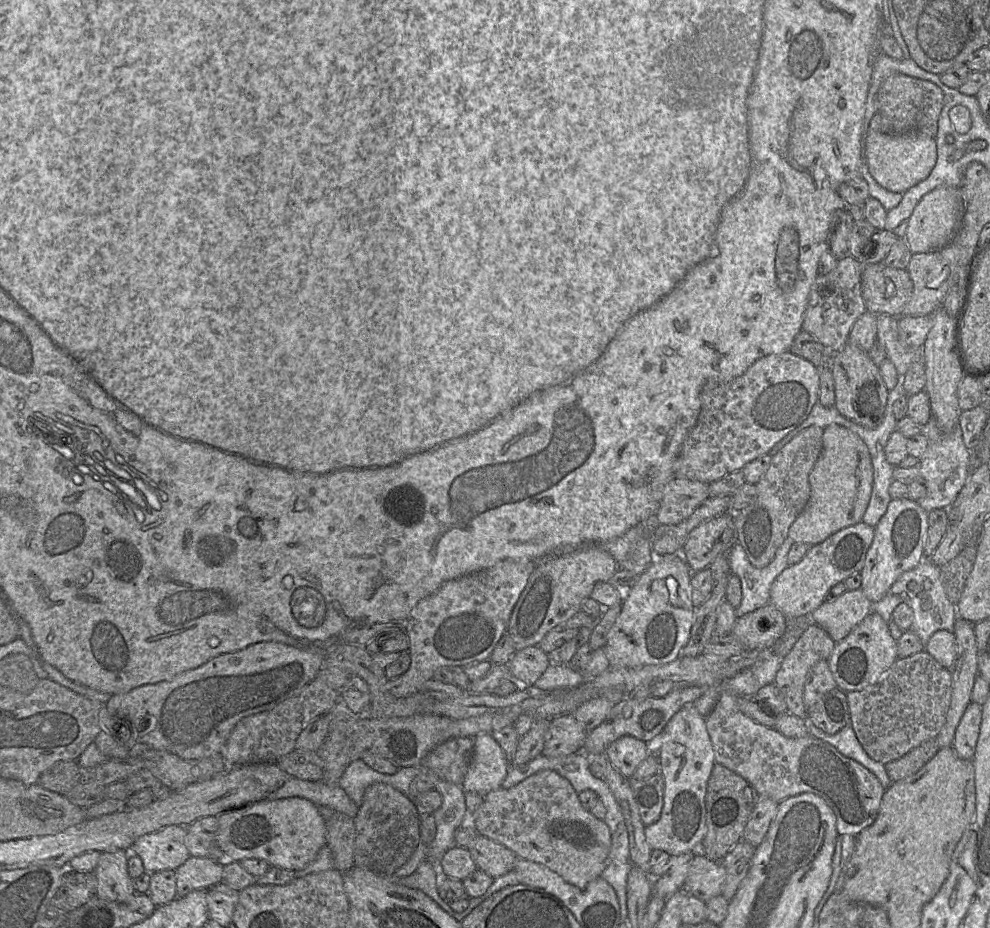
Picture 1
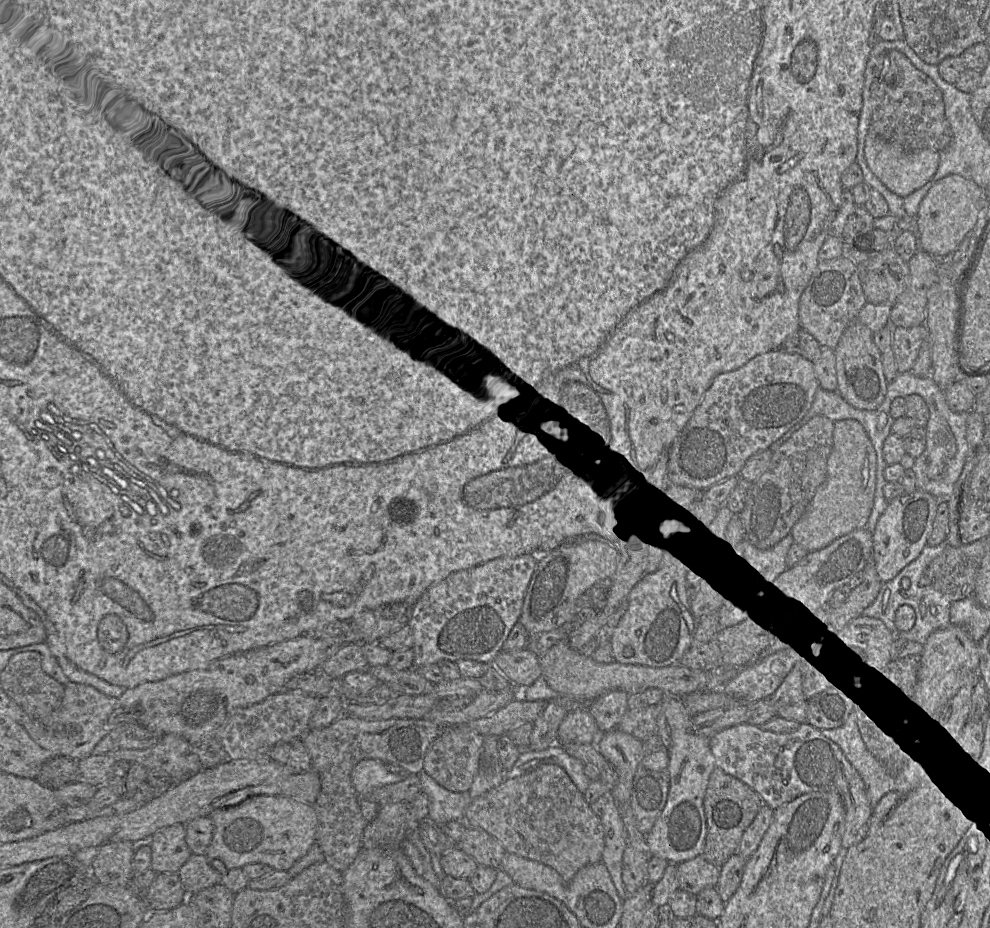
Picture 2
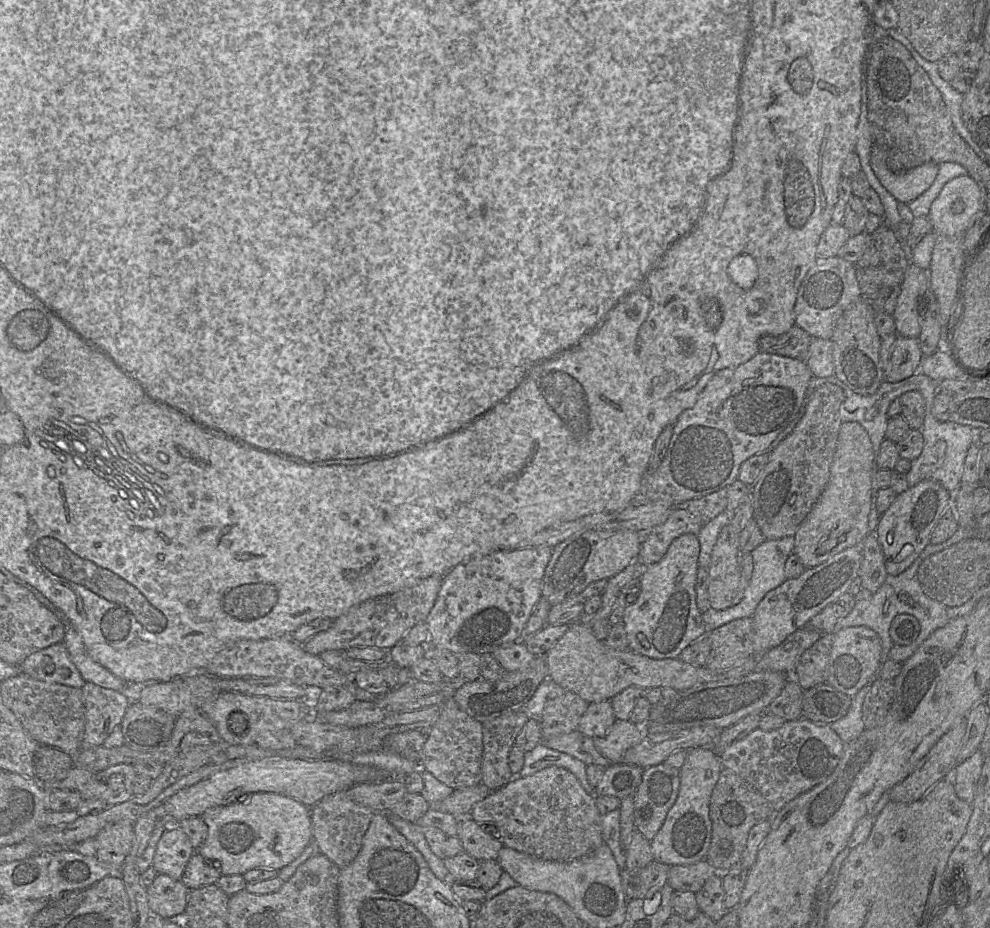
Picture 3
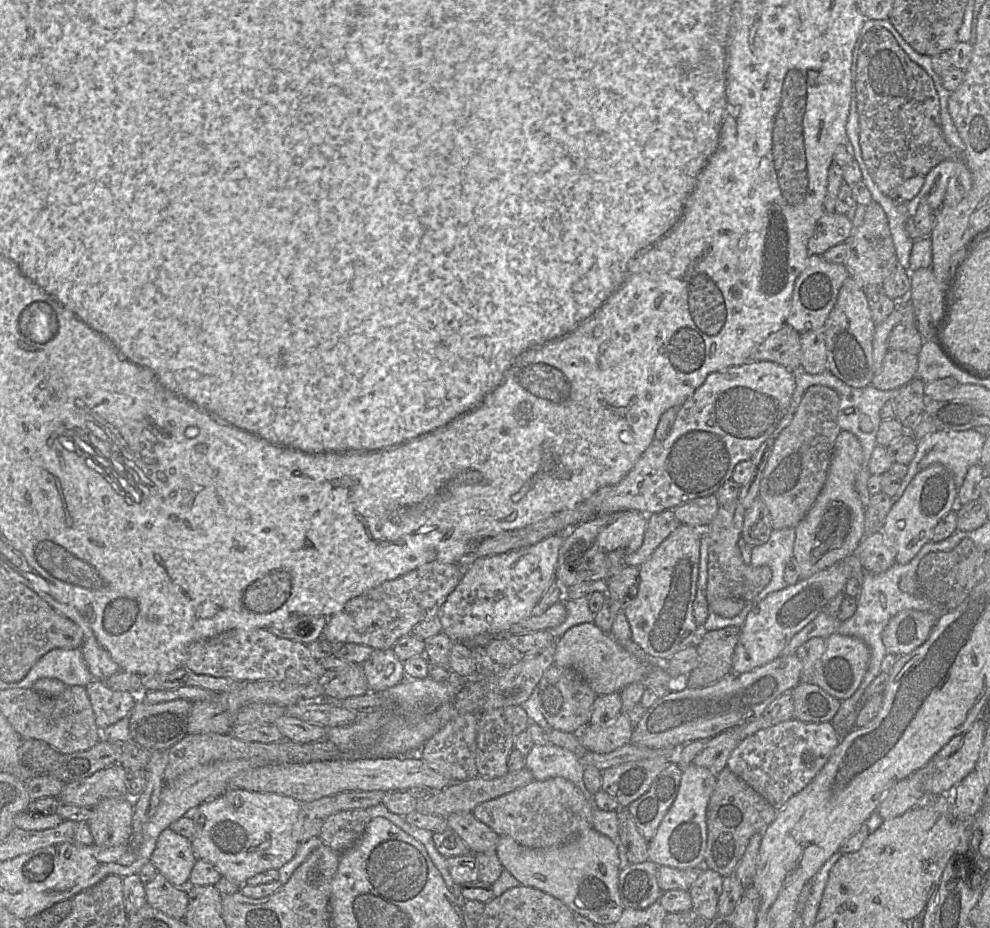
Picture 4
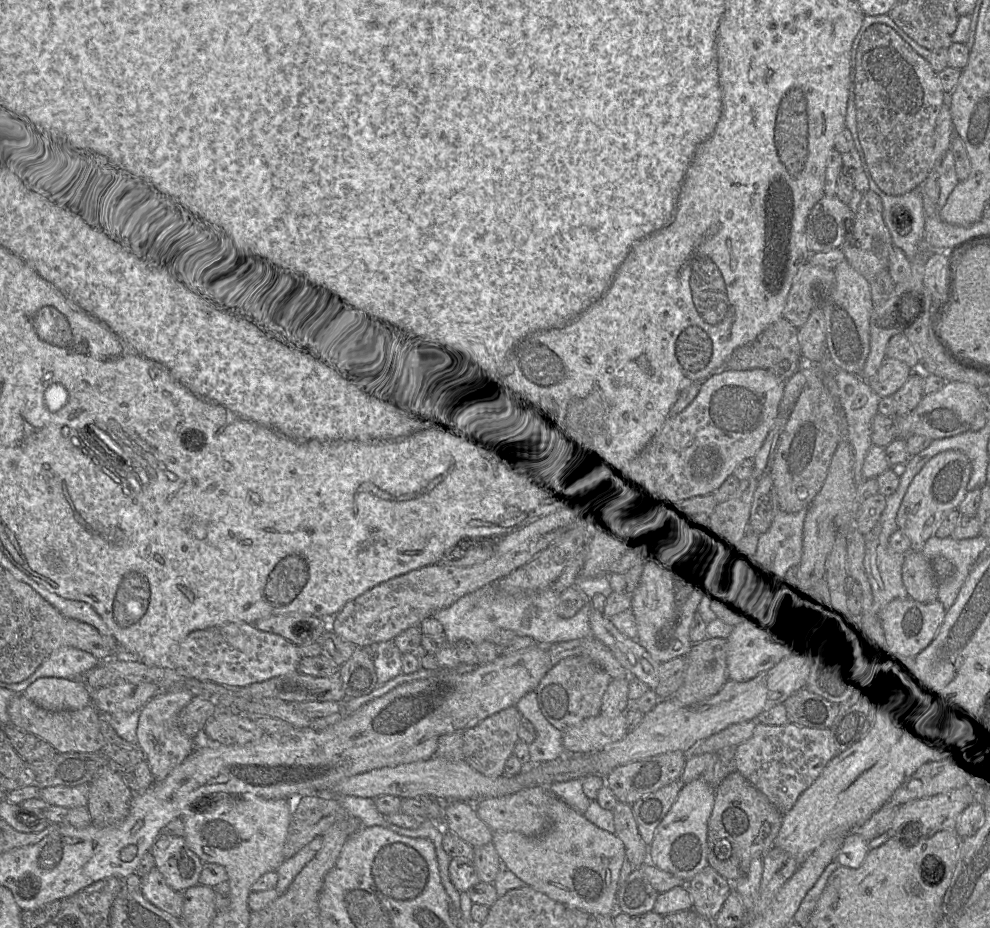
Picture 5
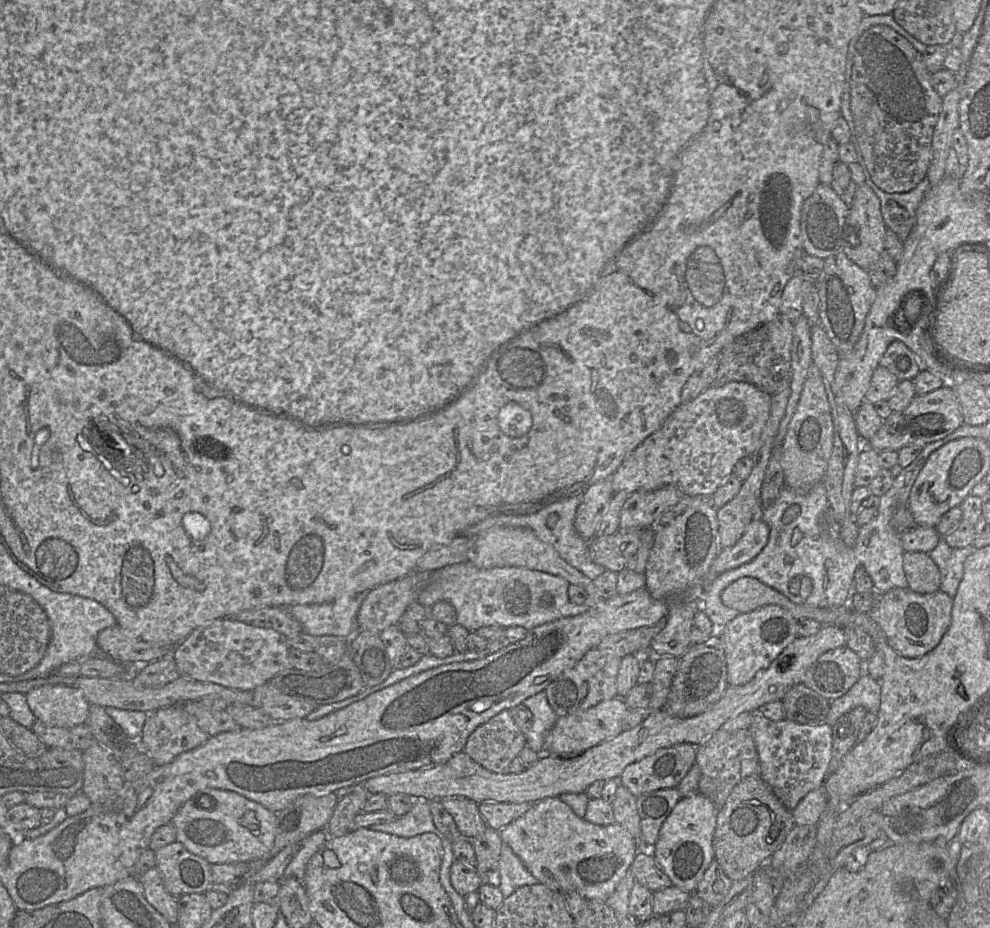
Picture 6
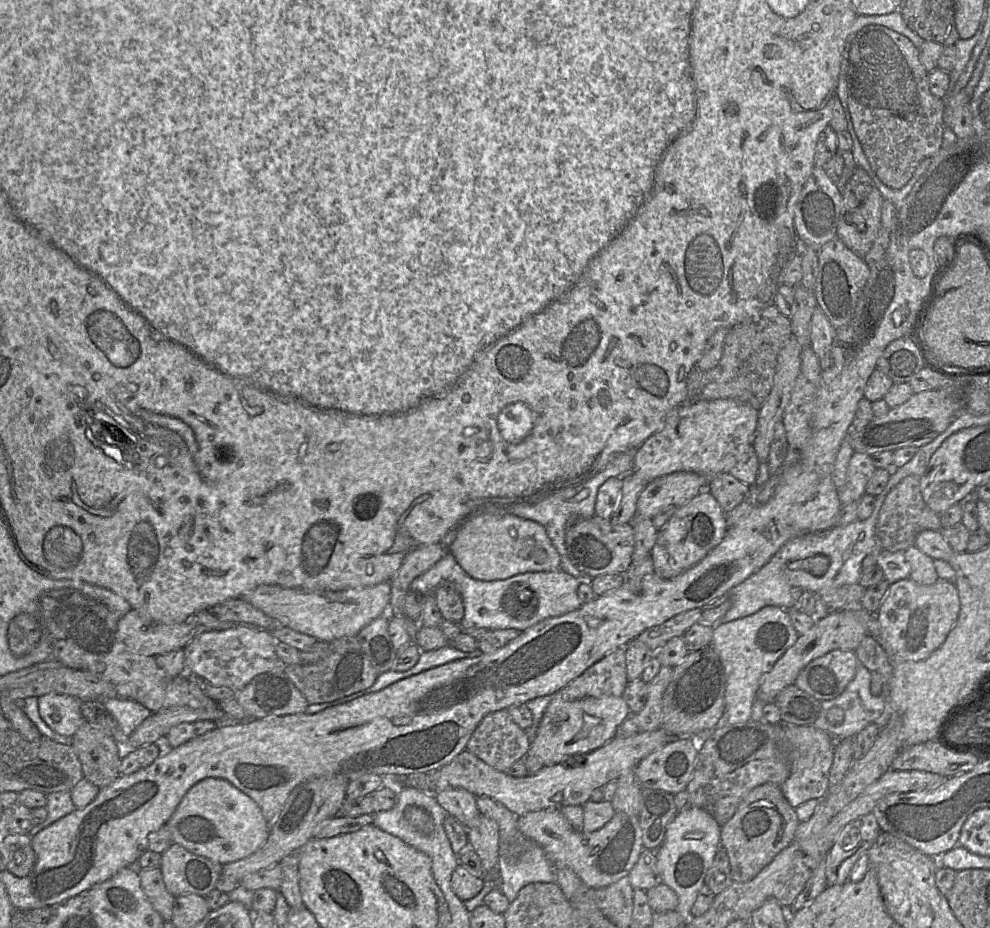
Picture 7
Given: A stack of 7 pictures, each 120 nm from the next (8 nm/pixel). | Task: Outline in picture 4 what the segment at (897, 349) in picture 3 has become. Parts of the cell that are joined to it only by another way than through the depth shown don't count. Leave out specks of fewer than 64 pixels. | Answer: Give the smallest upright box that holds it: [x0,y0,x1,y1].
[871,349,918,391]

